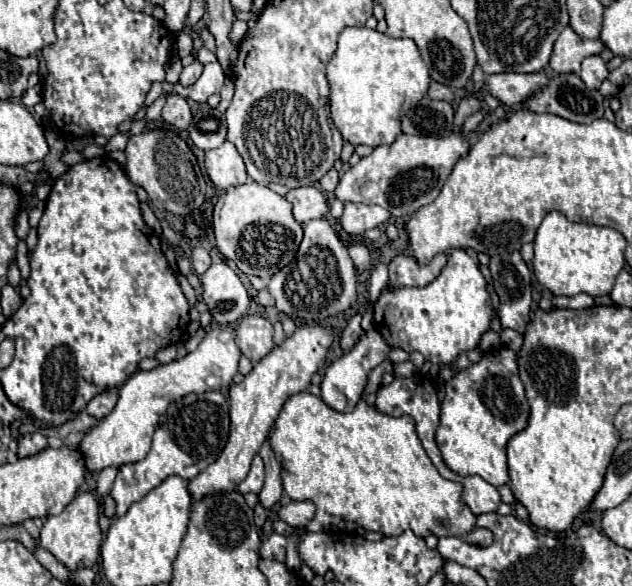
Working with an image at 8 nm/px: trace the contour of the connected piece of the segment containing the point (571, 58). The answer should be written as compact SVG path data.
M565 27L555 43L549 67L555 73L579 73L581 61L589 55L599 55L603 51L603 43L599 39L587 41L581 39L571 27Z

